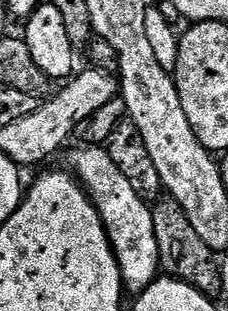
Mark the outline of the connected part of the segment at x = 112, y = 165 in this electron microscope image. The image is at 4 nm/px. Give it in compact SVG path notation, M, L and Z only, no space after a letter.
M77 146L69 156L69 164L72 175L81 181L82 188L92 200L107 230L109 244L112 245L121 267L124 287L128 291L130 288L133 294L139 294L144 288L151 286L162 271L152 207L148 203L145 205L145 200L141 197L144 195L127 178L127 174L119 170L119 166L104 147Z

